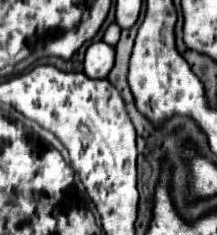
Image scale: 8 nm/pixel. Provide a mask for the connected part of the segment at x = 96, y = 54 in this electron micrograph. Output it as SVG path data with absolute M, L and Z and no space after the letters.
M92 42L84 56L84 72L88 78L106 78L114 66L114 48L106 42Z

